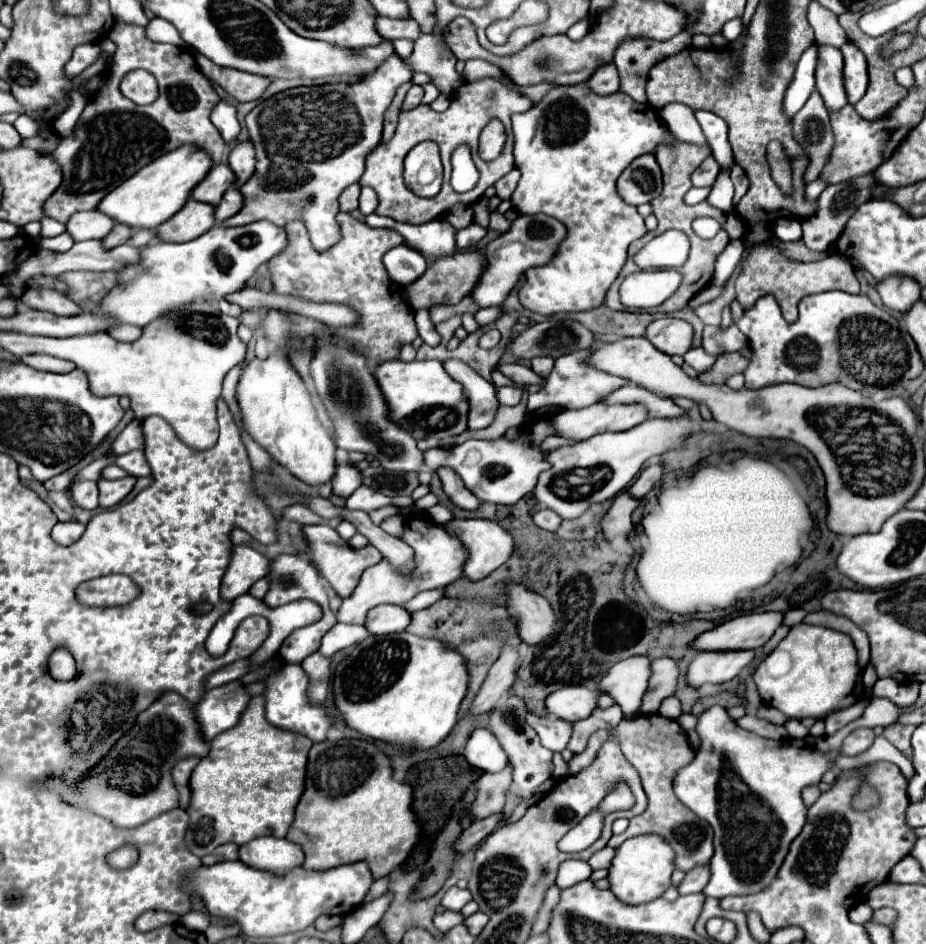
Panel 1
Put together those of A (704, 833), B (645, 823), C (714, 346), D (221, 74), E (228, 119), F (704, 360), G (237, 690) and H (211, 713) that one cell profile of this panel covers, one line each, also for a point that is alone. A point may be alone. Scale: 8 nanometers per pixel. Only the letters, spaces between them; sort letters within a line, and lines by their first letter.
A B
C
D
E
F
G H

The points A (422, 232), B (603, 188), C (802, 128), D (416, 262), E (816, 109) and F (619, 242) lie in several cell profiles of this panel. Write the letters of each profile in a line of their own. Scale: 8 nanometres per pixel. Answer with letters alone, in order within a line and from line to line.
A
B F
C E
D

